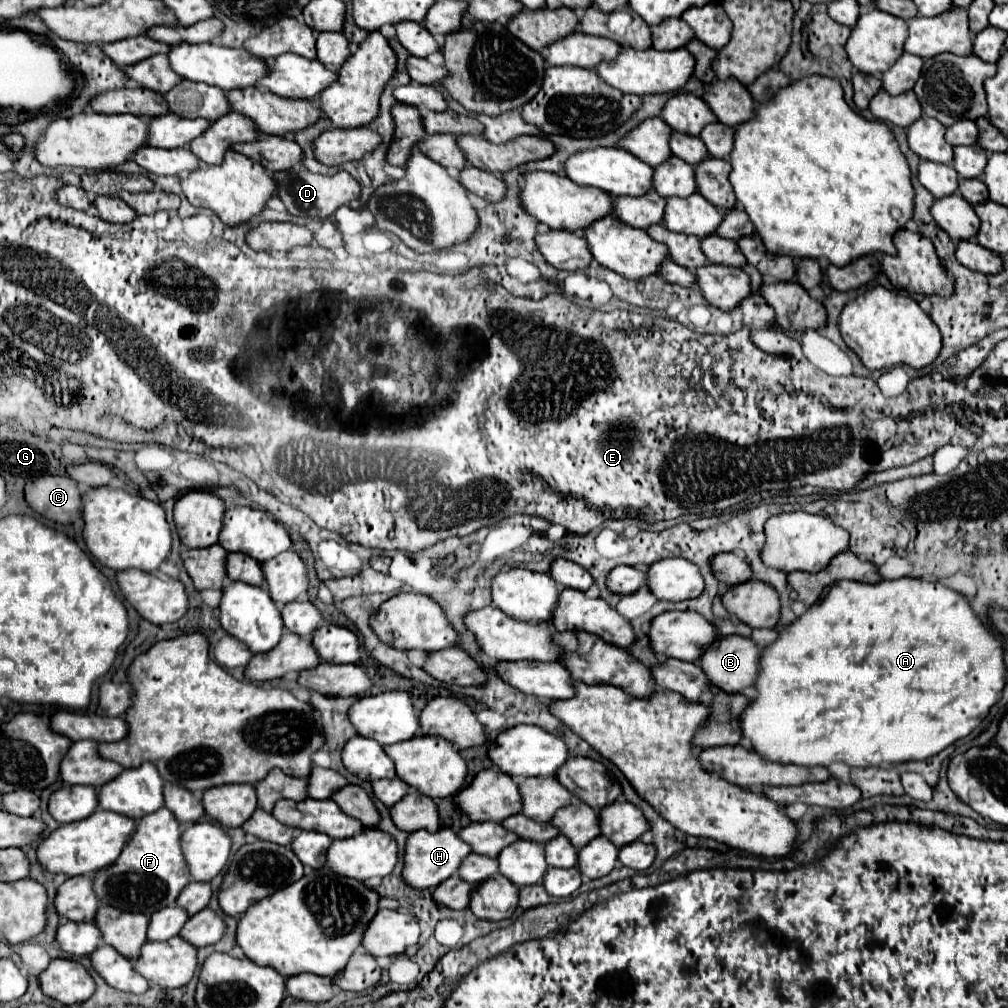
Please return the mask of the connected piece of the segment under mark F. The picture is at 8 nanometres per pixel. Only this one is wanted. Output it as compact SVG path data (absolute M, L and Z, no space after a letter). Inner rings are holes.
M167 807L143 817L119 859L111 867L97 871L93 877L95 893L101 905L145 915L175 905L175 899L189 881L191 875L181 849L181 827Z

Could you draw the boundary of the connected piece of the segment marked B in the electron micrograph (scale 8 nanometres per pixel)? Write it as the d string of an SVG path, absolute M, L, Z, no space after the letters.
M729 635L725 639L715 641L705 651L705 655L701 657L701 667L707 673L707 677L711 679L711 683L721 687L723 691L727 691L727 693L741 693L741 691L745 691L745 689L755 685L755 679L759 675L761 655L763 655L763 649L759 649L757 643L751 637Z

